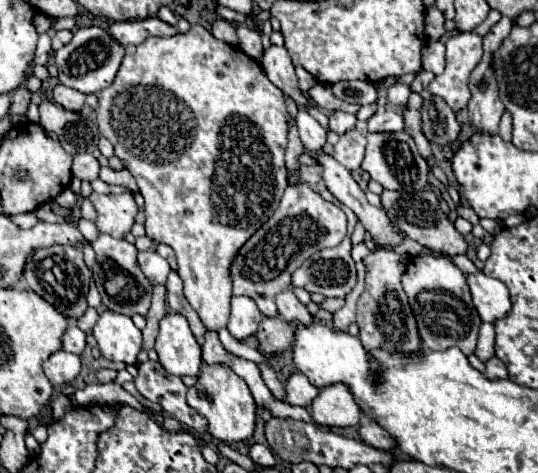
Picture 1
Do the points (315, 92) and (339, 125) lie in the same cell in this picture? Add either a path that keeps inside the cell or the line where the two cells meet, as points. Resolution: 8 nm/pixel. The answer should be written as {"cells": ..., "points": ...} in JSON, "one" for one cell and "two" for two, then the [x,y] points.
{"cells":"two","points":[[329,113],[332,111],[343,111],[355,115]]}

